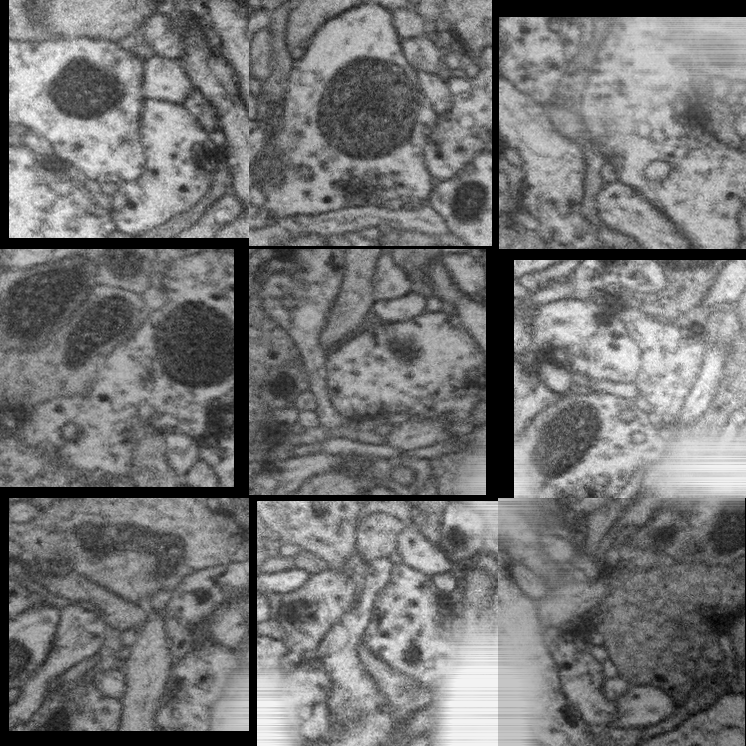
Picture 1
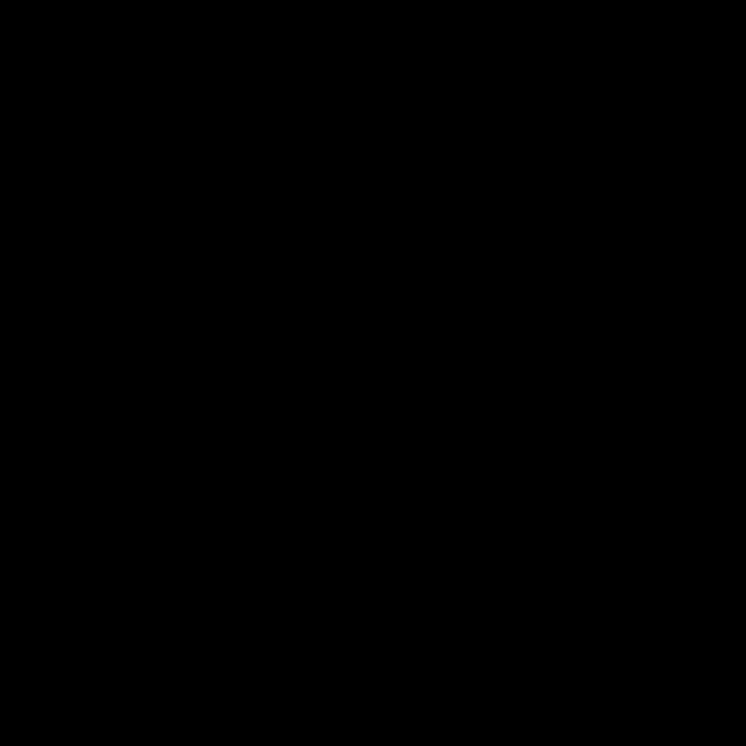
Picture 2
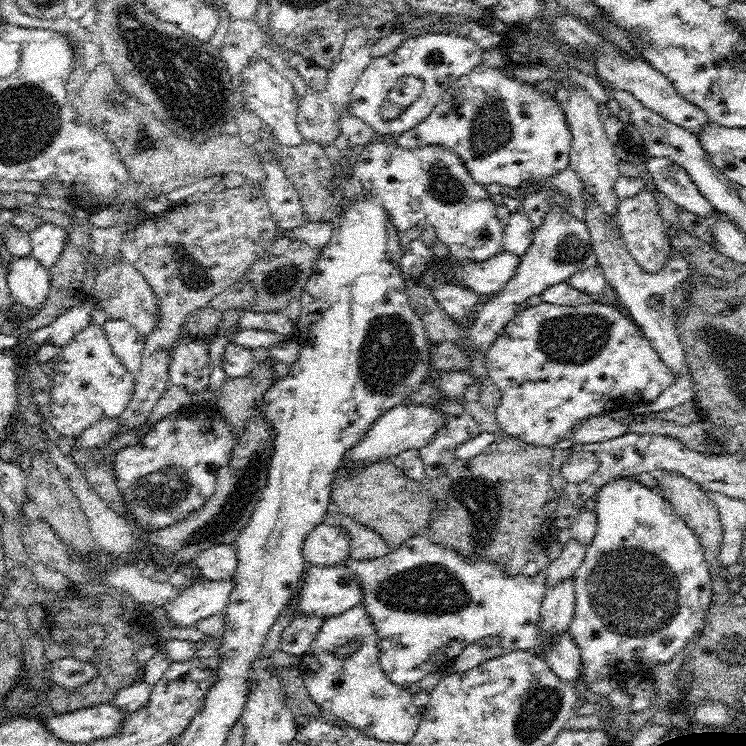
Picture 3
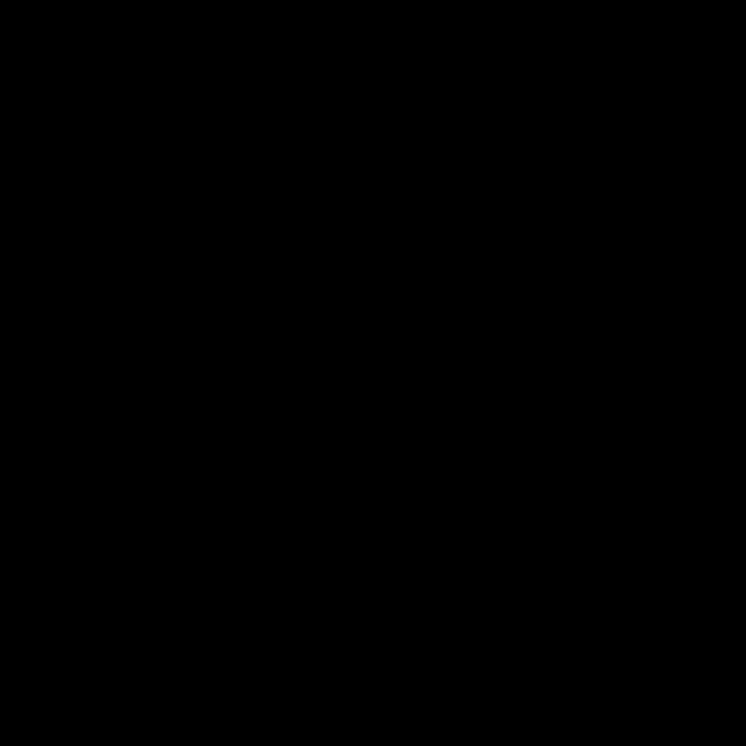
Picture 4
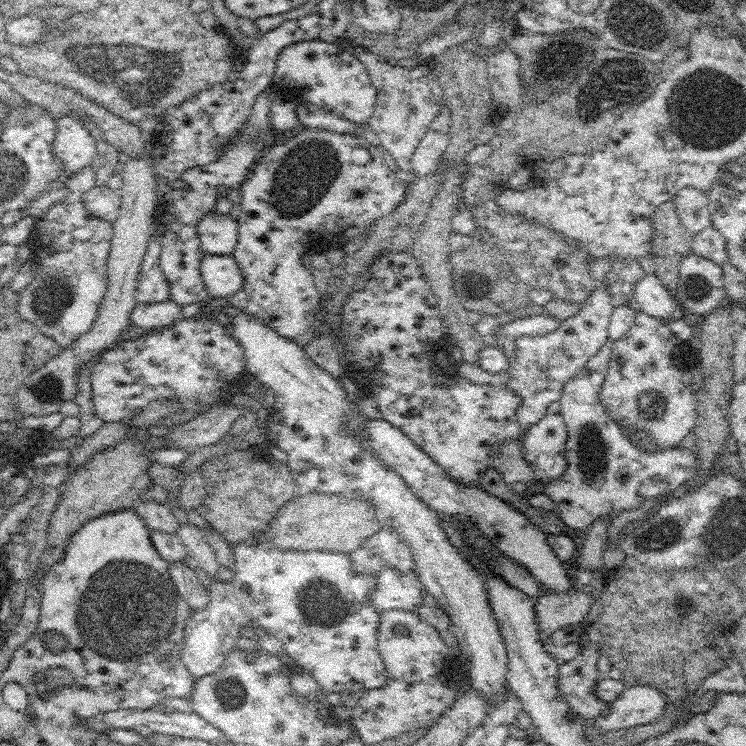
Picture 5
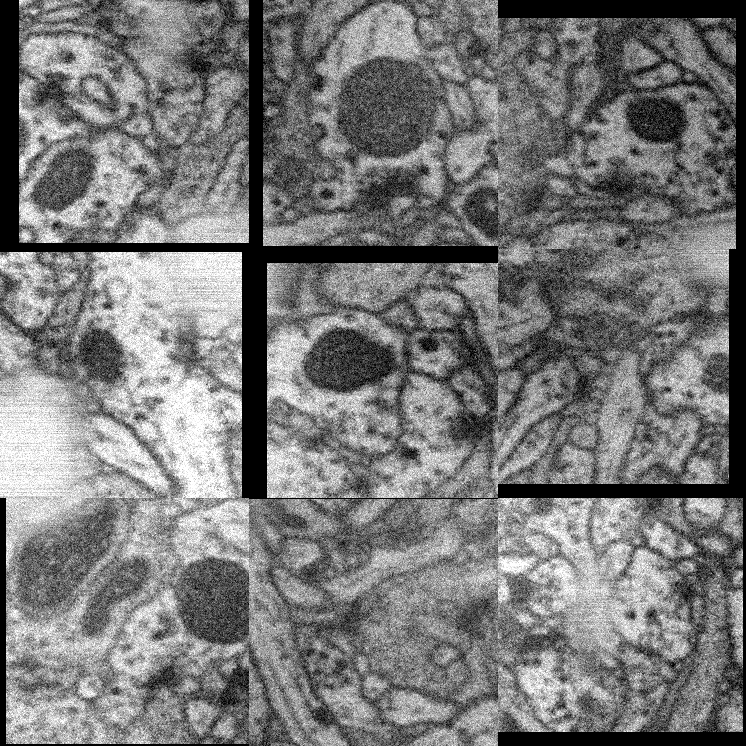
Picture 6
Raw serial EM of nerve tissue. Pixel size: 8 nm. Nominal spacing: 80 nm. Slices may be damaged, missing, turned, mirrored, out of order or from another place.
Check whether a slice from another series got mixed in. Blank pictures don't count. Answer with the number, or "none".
none

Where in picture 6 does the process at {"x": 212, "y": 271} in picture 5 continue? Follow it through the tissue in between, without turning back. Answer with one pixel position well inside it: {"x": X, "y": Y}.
{"x": 728, "y": 49}

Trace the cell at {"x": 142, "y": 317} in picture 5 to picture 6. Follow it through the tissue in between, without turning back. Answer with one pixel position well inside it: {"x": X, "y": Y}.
{"x": 666, "y": 74}

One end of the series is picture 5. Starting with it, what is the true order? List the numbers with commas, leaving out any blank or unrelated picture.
5, 1, 6, 3

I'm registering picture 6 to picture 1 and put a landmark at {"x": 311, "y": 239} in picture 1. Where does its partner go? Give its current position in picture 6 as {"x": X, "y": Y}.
{"x": 331, "y": 239}

